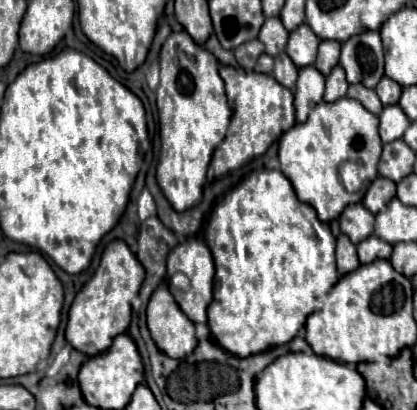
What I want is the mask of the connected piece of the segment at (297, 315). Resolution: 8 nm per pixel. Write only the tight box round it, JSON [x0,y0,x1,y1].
[204,170,338,358]

